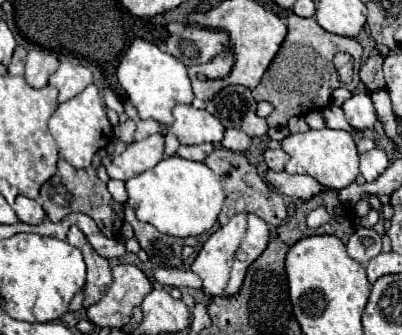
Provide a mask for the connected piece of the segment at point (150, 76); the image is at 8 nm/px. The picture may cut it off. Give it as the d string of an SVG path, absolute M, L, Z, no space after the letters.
M135 39L117 67L117 81L125 89L129 101L137 107L141 119L155 119L163 125L173 123L173 107L177 103L191 103L193 91L187 77L187 67L169 53L163 53L157 45Z

